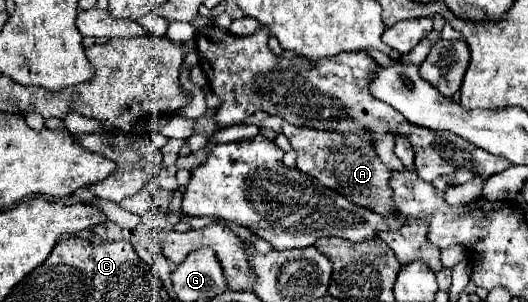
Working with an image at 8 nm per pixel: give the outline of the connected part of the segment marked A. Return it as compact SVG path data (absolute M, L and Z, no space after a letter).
M282 122L282 134L288 138L298 154L298 170L316 178L324 188L330 188L352 204L370 208L378 214L392 216L394 200L390 192L390 172L378 158L374 144L366 136L338 136L338 132L318 132L314 128L302 128Z

